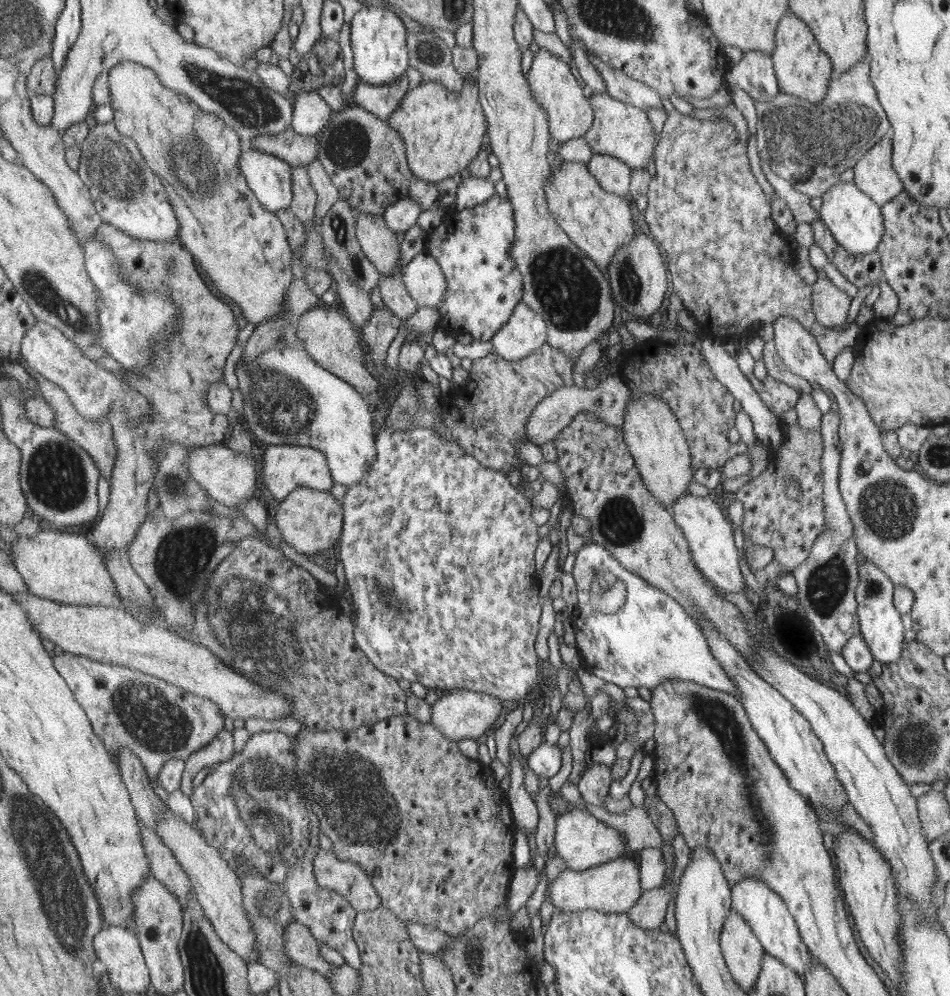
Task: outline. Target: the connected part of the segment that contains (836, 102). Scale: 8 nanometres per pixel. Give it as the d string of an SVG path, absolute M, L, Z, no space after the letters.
M867 54L856 64L853 65L847 72L842 75L834 74L829 82L826 94L823 94L823 98L816 102L802 101L799 98L778 93L771 101L759 103L753 101L753 106L756 112L756 144L757 152L760 160L767 162L767 166L779 177L784 178L792 187L801 194L808 196L809 198L821 196L827 188L833 186L839 182L840 174L843 174L844 170L852 169L852 167L858 162L858 159L867 151L870 150L873 145L879 142L880 138L883 138L883 134L889 132L890 124L887 121L883 108L878 104L877 98L871 82L869 82L869 57Z

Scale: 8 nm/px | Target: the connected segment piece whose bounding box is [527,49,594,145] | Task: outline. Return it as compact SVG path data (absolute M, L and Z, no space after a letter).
M538 49L531 60L527 72L527 82L531 86L531 94L549 116L550 138L557 145L563 144L575 137L581 137L591 128L594 122L594 110L589 108L587 98L581 92L579 82L569 72L567 64L557 56L549 54L545 49Z

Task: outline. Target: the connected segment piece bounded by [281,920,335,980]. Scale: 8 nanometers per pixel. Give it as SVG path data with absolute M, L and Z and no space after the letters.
M293 920L281 933L281 945L285 947L285 953L294 964L317 971L327 980L333 976L335 966L319 956L319 942L310 933L308 927Z

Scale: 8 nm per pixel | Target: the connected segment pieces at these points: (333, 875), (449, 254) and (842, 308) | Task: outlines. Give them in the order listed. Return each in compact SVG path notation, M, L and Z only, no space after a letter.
M317 848L316 852L312 871L319 886L326 886L343 895L357 912L373 910L380 905L380 898L369 877L359 865L341 861L331 849L325 851Z
M494 192L481 204L457 211L457 214L451 216L447 226L439 226L430 232L428 252L431 258L436 260L446 282L445 294L435 306L439 315L438 329L448 329L454 336L469 334L473 341L485 342L506 324L515 305L522 298L522 273L517 269L517 264L510 254L516 229L513 206L509 198Z
M826 276L817 277L810 288L814 319L829 329L842 329L849 308L849 296Z

